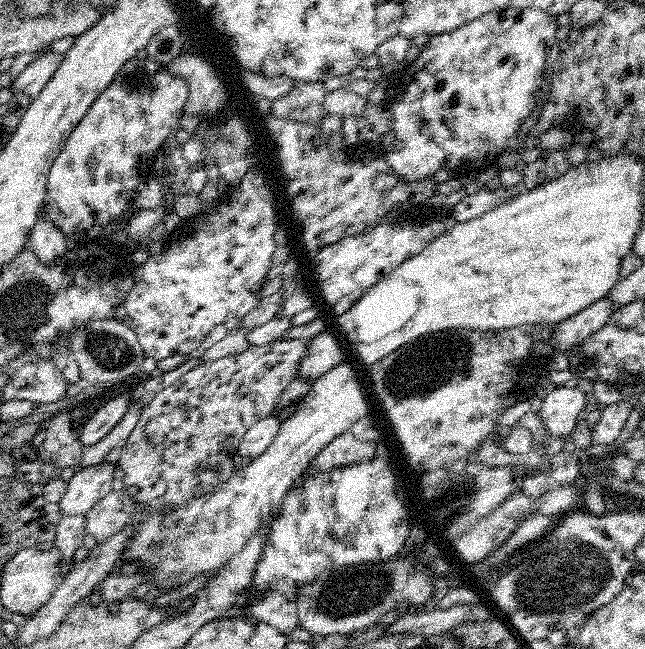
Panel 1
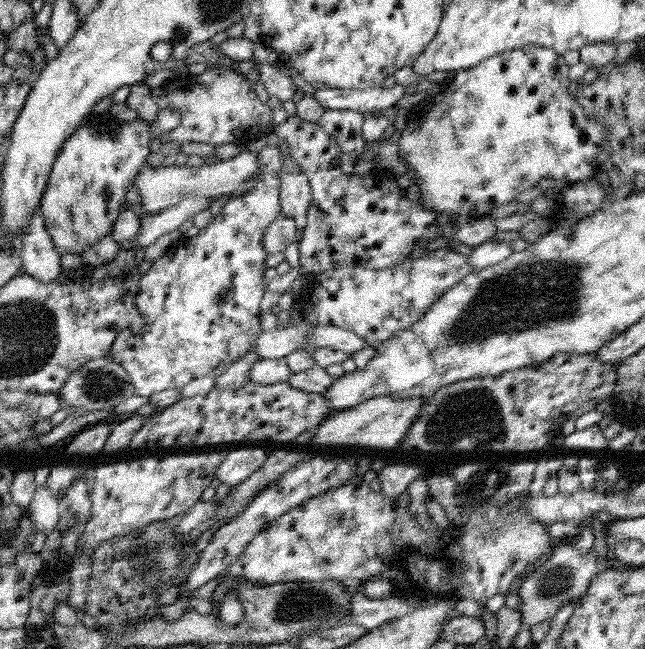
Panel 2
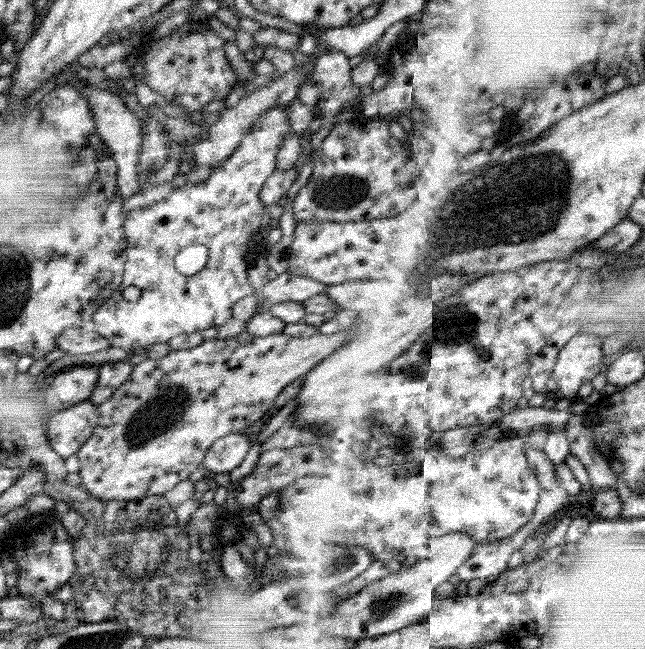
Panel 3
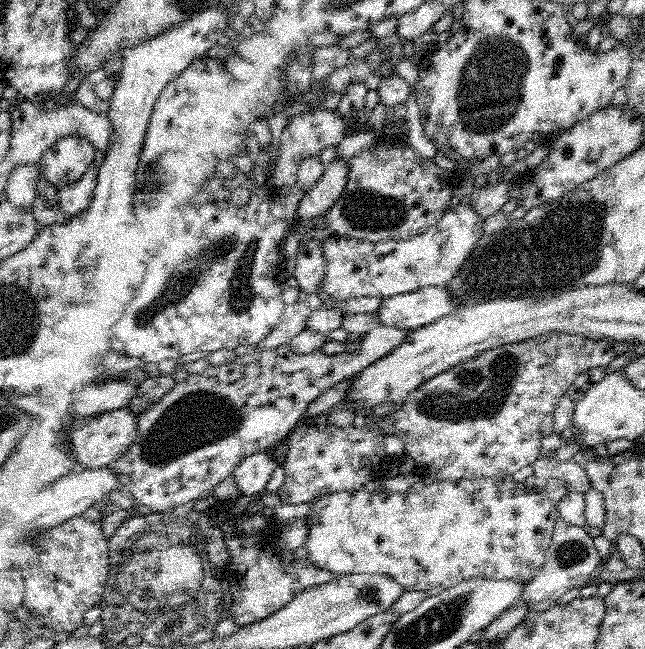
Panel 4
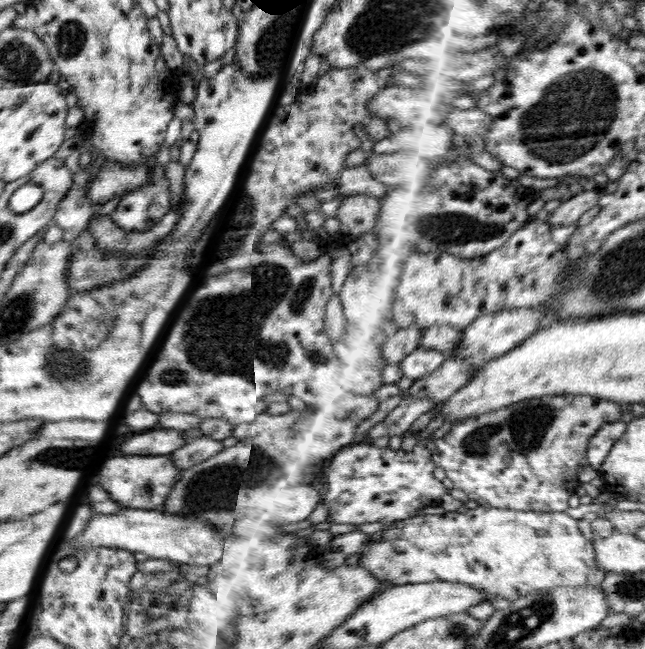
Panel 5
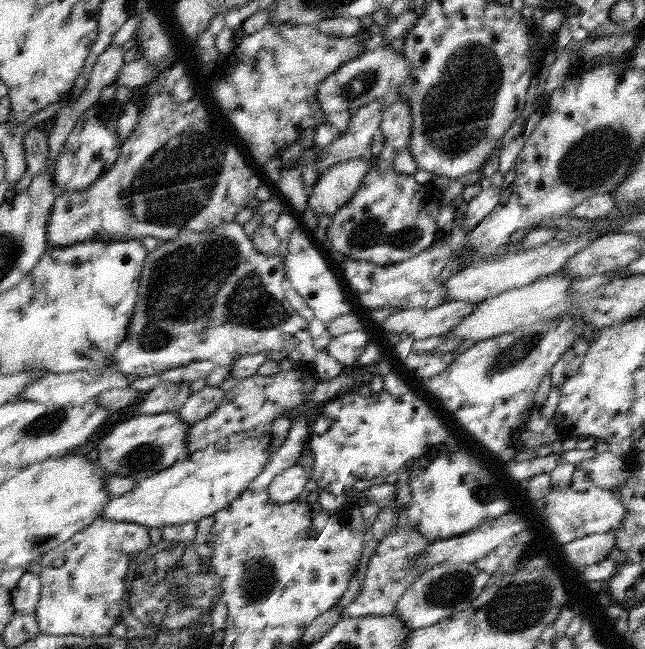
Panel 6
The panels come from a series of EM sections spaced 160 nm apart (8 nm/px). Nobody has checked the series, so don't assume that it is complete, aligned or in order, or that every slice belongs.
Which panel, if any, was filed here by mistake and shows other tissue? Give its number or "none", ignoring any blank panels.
none

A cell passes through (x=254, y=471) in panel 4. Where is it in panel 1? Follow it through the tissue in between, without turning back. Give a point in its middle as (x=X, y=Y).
(x=258, y=439)

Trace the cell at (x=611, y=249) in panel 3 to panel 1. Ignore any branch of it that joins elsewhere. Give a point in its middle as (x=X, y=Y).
(x=571, y=332)

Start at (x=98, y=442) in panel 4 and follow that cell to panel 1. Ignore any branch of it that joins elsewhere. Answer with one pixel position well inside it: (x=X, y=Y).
(x=89, y=486)

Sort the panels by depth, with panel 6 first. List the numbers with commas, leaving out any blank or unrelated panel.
6, 5, 4, 3, 2, 1

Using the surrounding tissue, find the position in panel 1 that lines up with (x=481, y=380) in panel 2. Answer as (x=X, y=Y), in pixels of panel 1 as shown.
(x=463, y=326)

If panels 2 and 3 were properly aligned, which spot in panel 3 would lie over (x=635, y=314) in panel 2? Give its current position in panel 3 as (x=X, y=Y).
(x=602, y=228)

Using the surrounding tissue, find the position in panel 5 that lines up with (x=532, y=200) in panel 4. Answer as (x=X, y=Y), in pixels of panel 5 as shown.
(x=599, y=218)

